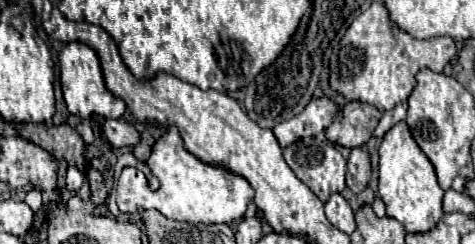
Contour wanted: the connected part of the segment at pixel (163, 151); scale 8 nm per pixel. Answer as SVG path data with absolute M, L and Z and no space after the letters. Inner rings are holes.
M168 126L164 134L154 142L152 154L146 164L160 180L156 210L168 220L190 224L230 224L244 216L248 202L254 198L254 188L244 176L232 174L224 166L206 164L198 156L190 154L180 138L180 132L174 126Z

